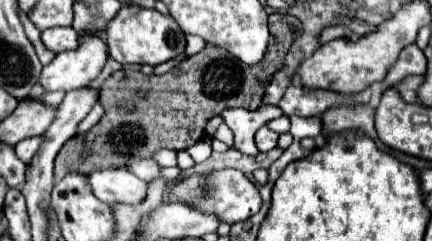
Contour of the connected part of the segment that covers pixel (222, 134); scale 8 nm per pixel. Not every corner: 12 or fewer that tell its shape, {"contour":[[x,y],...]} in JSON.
{"contour":[[225,123],[218,127],[213,138],[233,147],[233,133]]}

